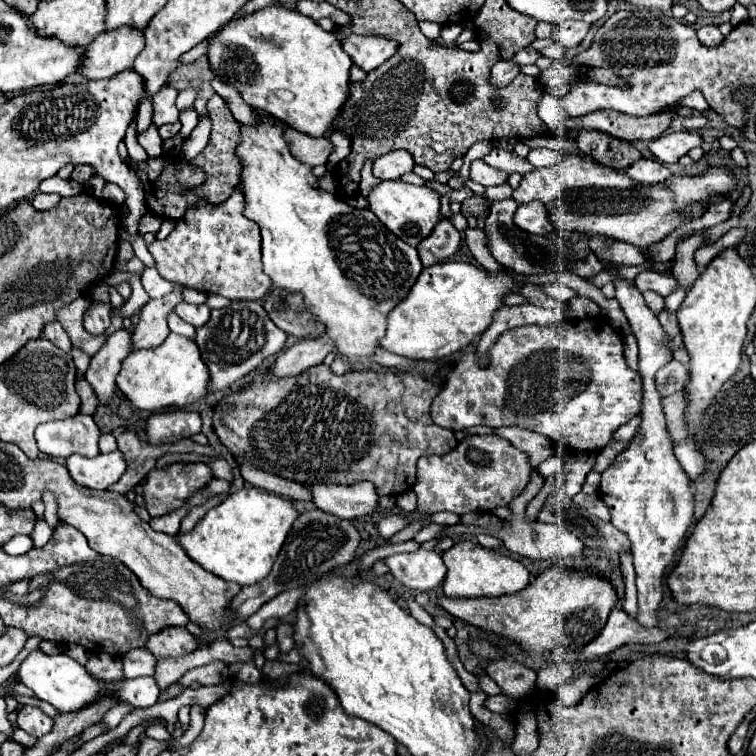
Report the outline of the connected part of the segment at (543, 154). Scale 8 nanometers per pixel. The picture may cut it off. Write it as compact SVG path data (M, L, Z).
M536 148L536 150L530 150L530 154L528 154L528 162L536 168L554 166L560 158L562 158L562 154L556 150L550 150L550 148Z

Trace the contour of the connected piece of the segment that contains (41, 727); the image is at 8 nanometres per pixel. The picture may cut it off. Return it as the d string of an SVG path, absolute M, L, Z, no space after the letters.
M24 706L18 712L18 728L22 728L24 732L28 732L34 738L44 736L46 732L50 732L52 728L52 718L46 716L40 708L36 706Z

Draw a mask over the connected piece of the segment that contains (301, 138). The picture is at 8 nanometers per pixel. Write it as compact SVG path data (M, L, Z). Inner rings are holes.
M286 128L286 138L290 140L292 154L308 166L326 164L328 156L334 150L334 146L328 138L312 138L302 132L296 132L294 128Z

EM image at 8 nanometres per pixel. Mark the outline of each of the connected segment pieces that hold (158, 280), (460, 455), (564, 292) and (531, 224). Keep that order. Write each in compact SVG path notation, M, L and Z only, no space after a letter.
M146 268L142 272L142 286L150 298L162 298L164 294L172 292L172 288L176 288L176 284L164 280L154 268Z
M490 434L490 436L464 436L460 444L446 456L424 456L418 460L418 476L414 484L414 492L418 496L418 510L428 516L434 512L456 512L456 514L468 514L468 512L490 512L498 506L508 506L512 498L516 498L526 484L530 482L530 466L528 456L520 450L516 450L508 440Z
M552 282L552 284L544 284L542 286L542 292L546 292L548 296L560 300L560 302L566 302L570 298L576 296L576 292L572 288L568 288L566 284L560 284L560 282Z
M532 202L532 204L522 204L516 214L514 214L514 224L518 224L518 228L530 232L530 234L550 234L554 230L554 224L550 224L548 220L548 212L542 204Z

